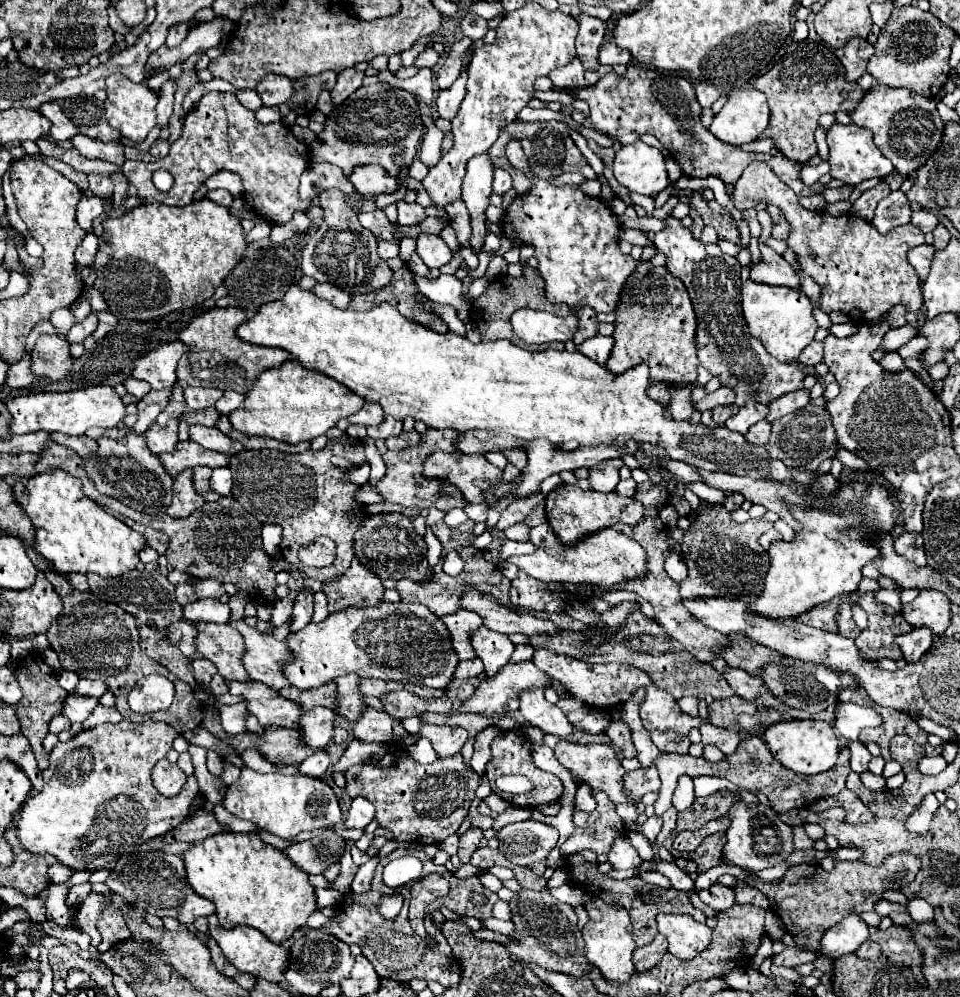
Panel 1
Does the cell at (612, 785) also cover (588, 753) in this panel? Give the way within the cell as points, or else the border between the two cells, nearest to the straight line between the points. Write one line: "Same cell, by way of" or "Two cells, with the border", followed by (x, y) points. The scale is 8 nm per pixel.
Same cell, by way of (603, 770)

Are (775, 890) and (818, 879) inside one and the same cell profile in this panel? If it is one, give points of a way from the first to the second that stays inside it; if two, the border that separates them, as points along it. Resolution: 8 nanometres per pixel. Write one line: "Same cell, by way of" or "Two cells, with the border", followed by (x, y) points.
Same cell, by way of (779, 892)

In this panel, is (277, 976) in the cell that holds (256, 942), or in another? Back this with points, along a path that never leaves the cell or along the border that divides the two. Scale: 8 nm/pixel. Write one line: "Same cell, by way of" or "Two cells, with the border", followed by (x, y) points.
Same cell, by way of (265, 959)

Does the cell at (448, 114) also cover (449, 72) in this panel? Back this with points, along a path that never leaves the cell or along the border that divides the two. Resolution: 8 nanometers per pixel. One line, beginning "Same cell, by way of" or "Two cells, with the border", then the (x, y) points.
Two cells, with the border (439, 89), (449, 89), (449, 86), (453, 85), (453, 83), (460, 76), (462, 65)

